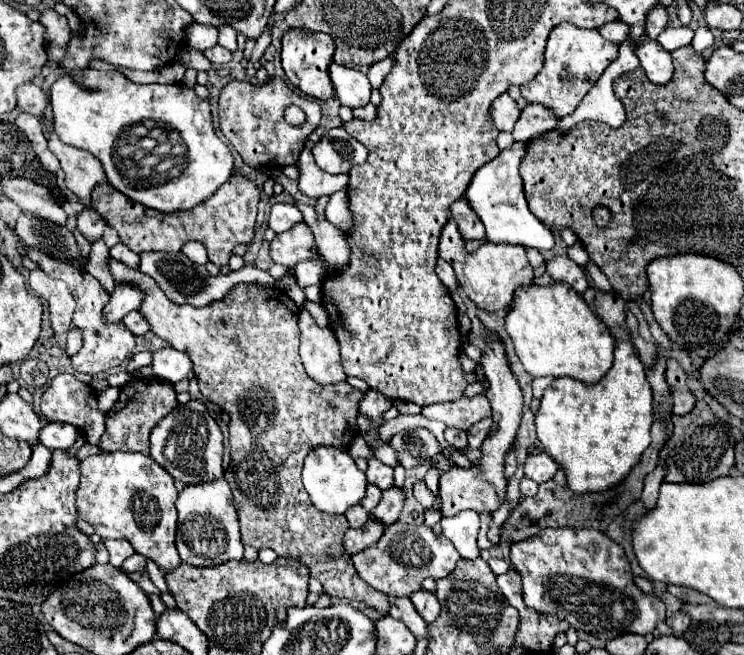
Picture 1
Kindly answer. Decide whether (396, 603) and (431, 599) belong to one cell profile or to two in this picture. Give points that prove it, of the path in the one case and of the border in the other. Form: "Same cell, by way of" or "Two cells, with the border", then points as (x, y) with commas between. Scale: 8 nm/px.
Two cells, with the border (410, 597), (413, 606), (415, 606), (415, 610), (419, 613), (419, 616), (421, 616), (421, 618), (423, 618), (423, 620), (427, 622), (428, 625)

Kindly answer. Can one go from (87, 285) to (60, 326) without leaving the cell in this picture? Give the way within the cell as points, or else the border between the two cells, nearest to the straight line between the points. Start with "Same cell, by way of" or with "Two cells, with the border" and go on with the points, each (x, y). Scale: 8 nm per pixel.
Two cells, with the border (40, 269), (51, 278), (63, 280), (69, 287), (73, 298), (76, 300), (76, 308), (72, 317), (73, 328)

